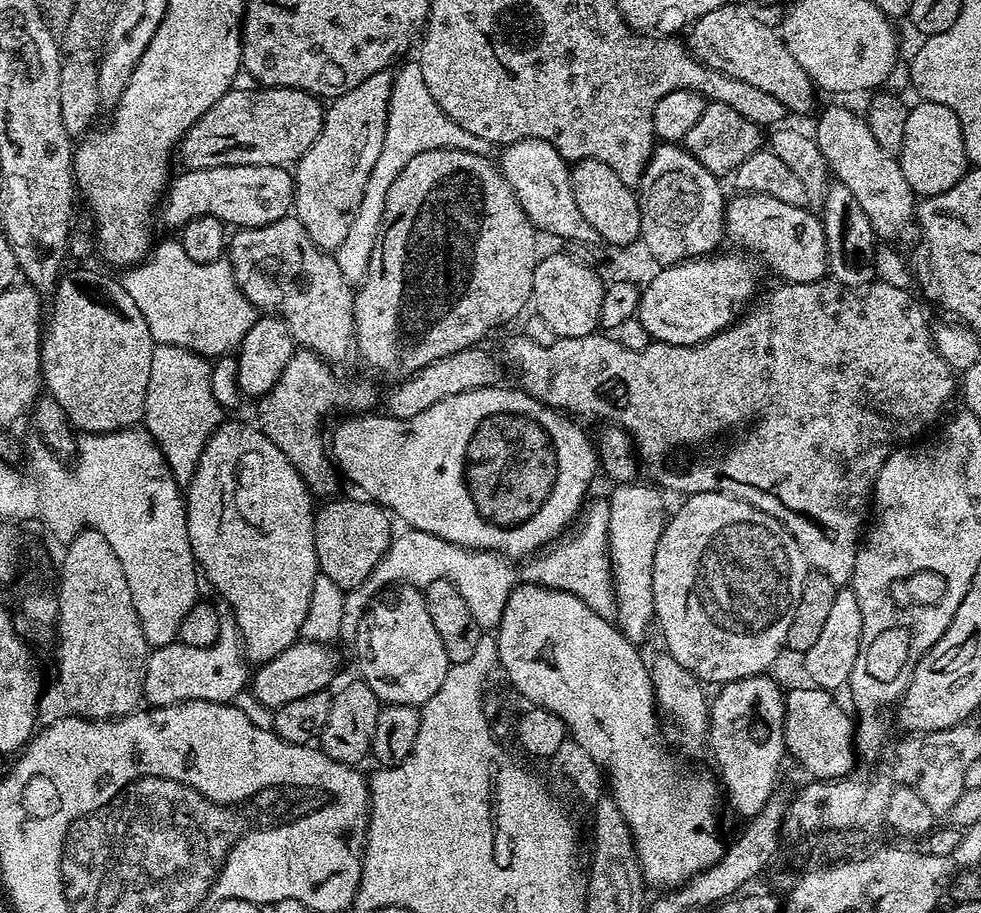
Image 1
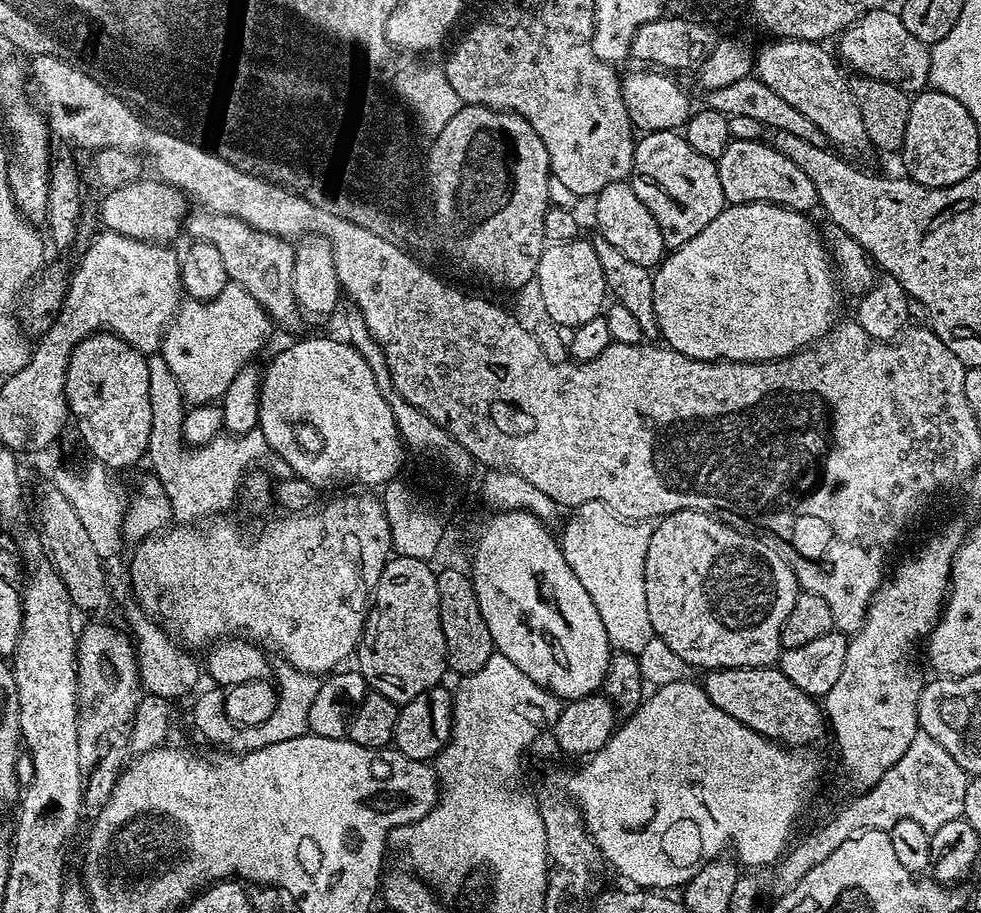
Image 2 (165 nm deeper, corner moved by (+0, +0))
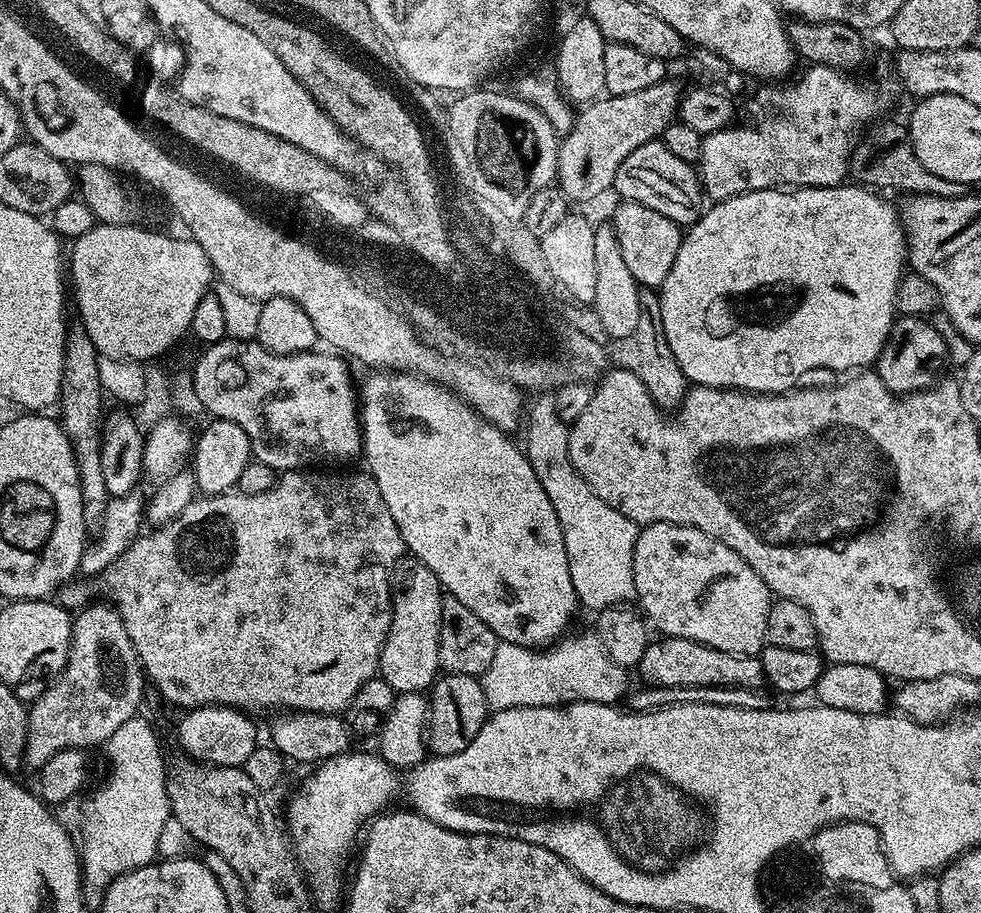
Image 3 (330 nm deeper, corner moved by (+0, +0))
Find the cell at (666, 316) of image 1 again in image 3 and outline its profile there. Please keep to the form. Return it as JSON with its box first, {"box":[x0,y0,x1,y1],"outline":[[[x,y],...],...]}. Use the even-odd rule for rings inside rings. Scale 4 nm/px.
{"box":[658,182,908,394],"outline":[[[845,182],[834,188],[767,188],[713,203],[712,209],[709,212],[707,209],[683,233],[678,258],[674,258],[674,266],[670,266],[670,274],[666,274],[666,282],[658,289],[662,306],[662,330],[666,330],[666,342],[670,342],[670,350],[674,350],[674,358],[678,358],[678,366],[682,366],[684,377],[693,385],[734,388],[738,392],[757,394],[779,394],[795,389],[799,376],[816,372],[819,368],[851,373],[875,365],[880,351],[892,334],[892,325],[898,319],[896,295],[908,259],[908,241],[904,238],[904,225],[900,222],[897,205],[892,205],[880,196],[883,195],[879,191],[867,186]]]}

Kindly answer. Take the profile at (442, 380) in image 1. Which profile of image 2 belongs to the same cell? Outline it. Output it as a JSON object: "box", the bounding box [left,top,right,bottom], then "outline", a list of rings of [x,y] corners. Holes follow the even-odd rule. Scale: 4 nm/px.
{"box":[186,210,302,328],"outline":[[[207,210],[189,211],[186,232],[193,241],[209,243],[222,254],[229,281],[253,295],[269,318],[277,325],[292,328],[302,319],[294,298],[294,262],[296,249],[285,237],[260,232],[237,216]],[[289,244],[289,245],[288,245]]]}

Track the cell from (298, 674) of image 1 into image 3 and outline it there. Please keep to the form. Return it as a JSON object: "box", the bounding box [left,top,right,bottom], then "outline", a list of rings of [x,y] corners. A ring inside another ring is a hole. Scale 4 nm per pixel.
{"box":[176,704,258,768],"outline":[[[207,704],[205,708],[185,711],[176,728],[176,740],[185,748],[191,759],[201,764],[213,764],[223,768],[239,768],[254,754],[258,746],[256,724],[251,715],[238,708],[226,708],[222,704]]]}

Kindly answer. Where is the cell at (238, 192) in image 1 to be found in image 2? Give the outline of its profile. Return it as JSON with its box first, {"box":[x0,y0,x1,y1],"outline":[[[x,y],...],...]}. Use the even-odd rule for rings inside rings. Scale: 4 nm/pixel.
{"box":[100,178,190,245],"outline":[[[159,178],[151,179],[132,180],[126,186],[118,186],[112,192],[103,193],[100,220],[107,231],[161,245],[172,242],[172,239],[182,232],[190,211],[189,197],[172,184],[165,184]]]}

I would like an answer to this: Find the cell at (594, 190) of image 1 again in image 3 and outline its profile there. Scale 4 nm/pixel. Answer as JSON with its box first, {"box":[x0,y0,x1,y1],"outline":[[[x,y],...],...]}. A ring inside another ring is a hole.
{"box":[610,199,682,289],"outline":[[[621,199],[619,203],[612,212],[610,223],[618,238],[626,267],[630,274],[634,274],[637,285],[659,289],[666,282],[666,274],[670,274],[670,266],[674,266],[674,258],[678,258],[682,239],[681,225],[666,218],[666,214],[658,214],[658,210],[650,210],[650,206],[626,199]]]}

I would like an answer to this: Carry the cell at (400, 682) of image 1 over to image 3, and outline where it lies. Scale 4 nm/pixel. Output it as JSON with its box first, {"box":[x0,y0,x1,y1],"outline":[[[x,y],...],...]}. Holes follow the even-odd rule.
{"box":[378,555,445,694],"outline":[[[405,555],[396,563],[390,581],[392,590],[392,625],[380,655],[378,674],[397,694],[431,689],[440,666],[440,627],[442,598],[445,593],[430,566],[415,556]]]}

